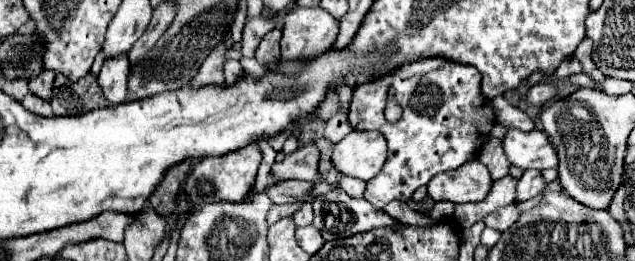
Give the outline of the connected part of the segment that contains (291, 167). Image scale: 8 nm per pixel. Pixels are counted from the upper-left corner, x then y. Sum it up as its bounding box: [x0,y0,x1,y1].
[270,142,320,182]

